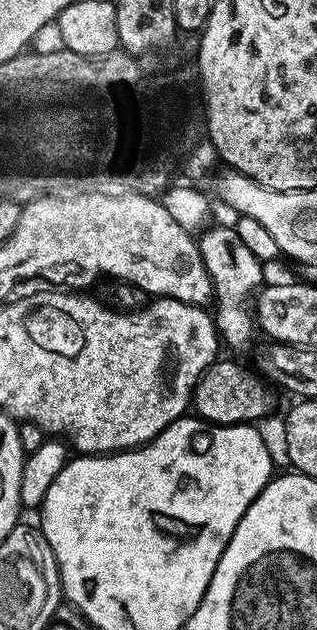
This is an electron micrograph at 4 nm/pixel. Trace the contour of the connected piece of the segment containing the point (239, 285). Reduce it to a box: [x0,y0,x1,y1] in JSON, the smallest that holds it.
[196,224,266,349]

